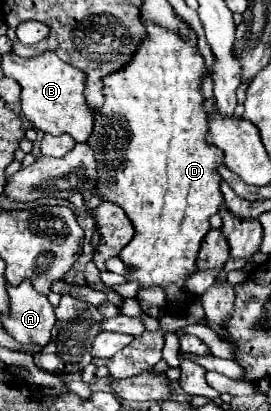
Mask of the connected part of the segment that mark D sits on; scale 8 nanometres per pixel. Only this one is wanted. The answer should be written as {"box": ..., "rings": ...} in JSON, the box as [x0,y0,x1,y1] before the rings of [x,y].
{"box":[88,19,224,315],"rings":[[[142,19],[142,23],[146,35],[132,59],[122,69],[104,77],[104,105],[94,115],[94,131],[88,139],[88,147],[94,149],[94,159],[98,163],[94,193],[104,201],[120,205],[134,225],[136,233],[132,241],[118,253],[128,267],[124,279],[138,281],[140,289],[154,285],[164,289],[166,311],[172,315],[186,315],[186,305],[194,299],[186,289],[186,279],[198,271],[196,255],[204,235],[210,231],[208,219],[224,205],[220,193],[222,177],[216,171],[224,163],[224,153],[206,143],[208,115],[200,89],[208,69],[198,51],[198,35],[190,29],[184,37],[148,19]]]}

